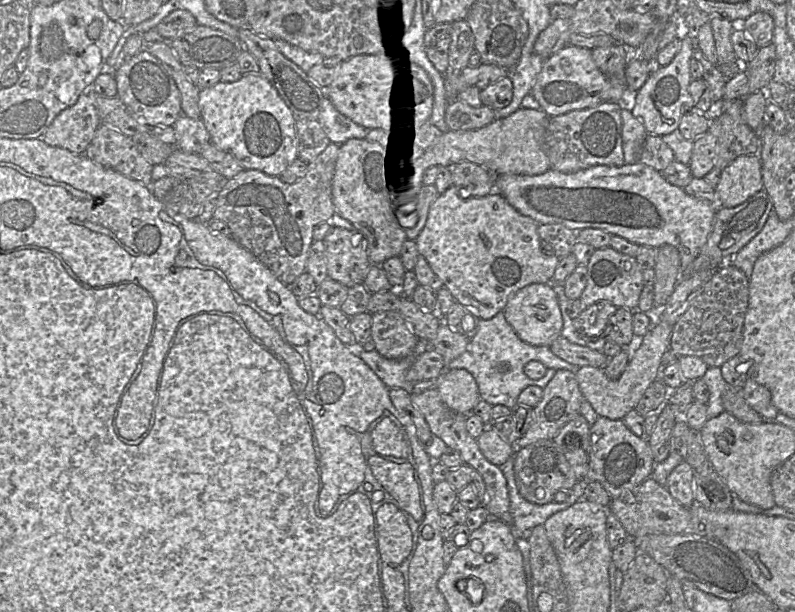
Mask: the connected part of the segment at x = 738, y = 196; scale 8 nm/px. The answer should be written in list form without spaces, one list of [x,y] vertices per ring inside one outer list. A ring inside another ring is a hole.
[[[743,155],[733,160],[721,172],[721,179],[715,187],[718,206],[735,207],[763,189],[762,164],[759,155]]]

